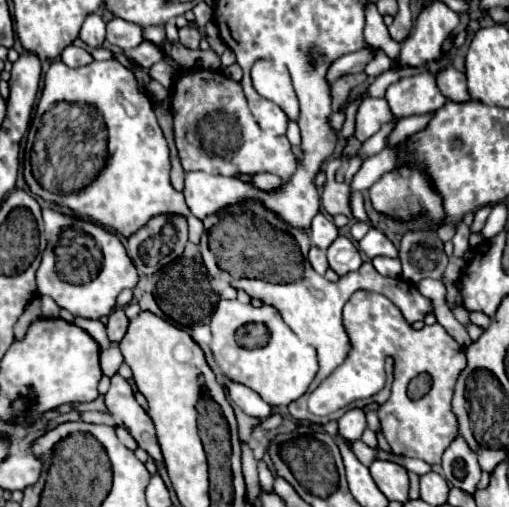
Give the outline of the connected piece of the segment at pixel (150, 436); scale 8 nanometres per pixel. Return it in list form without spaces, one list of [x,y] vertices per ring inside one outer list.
[[[114,375],[110,379],[110,389],[104,395],[108,411],[116,417],[118,423],[122,423],[130,435],[136,439],[138,447],[142,447],[156,463],[164,463],[160,443],[156,439],[156,429],[150,419],[150,415],[136,403],[134,391],[128,385],[126,379],[120,375]]]

